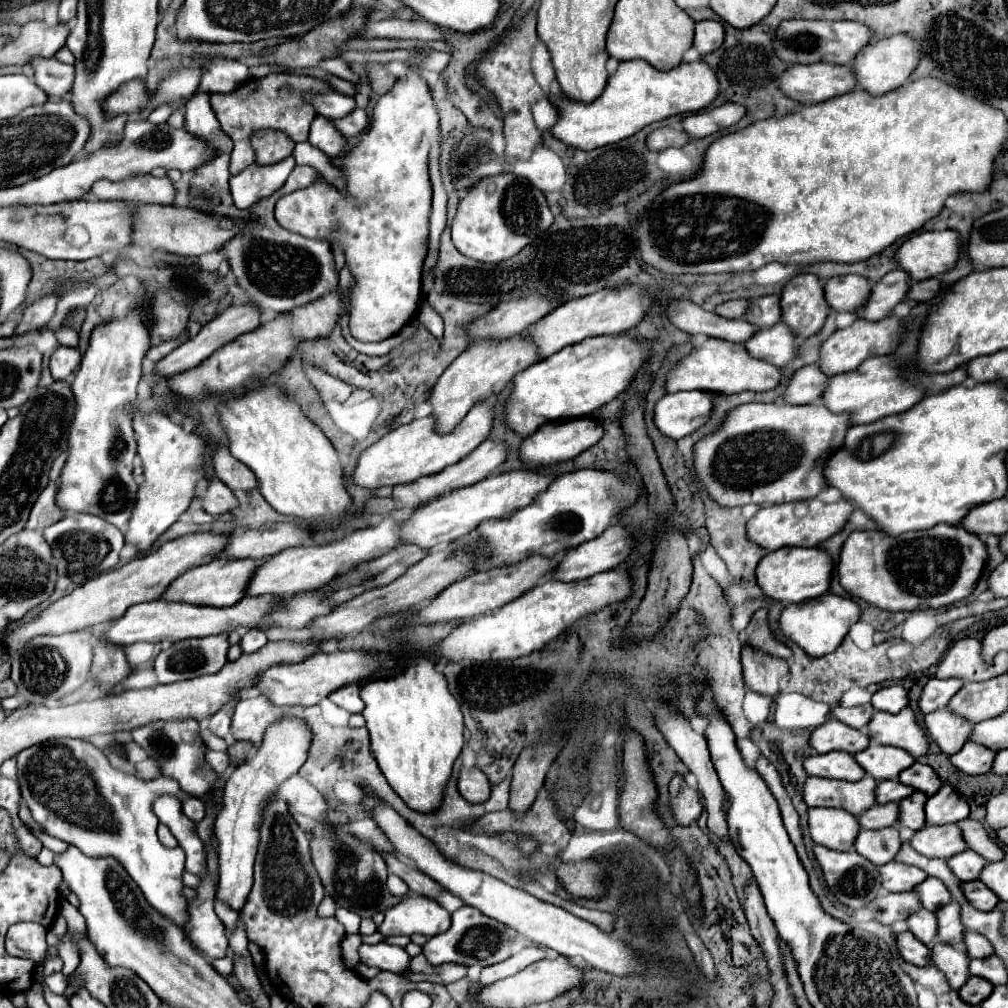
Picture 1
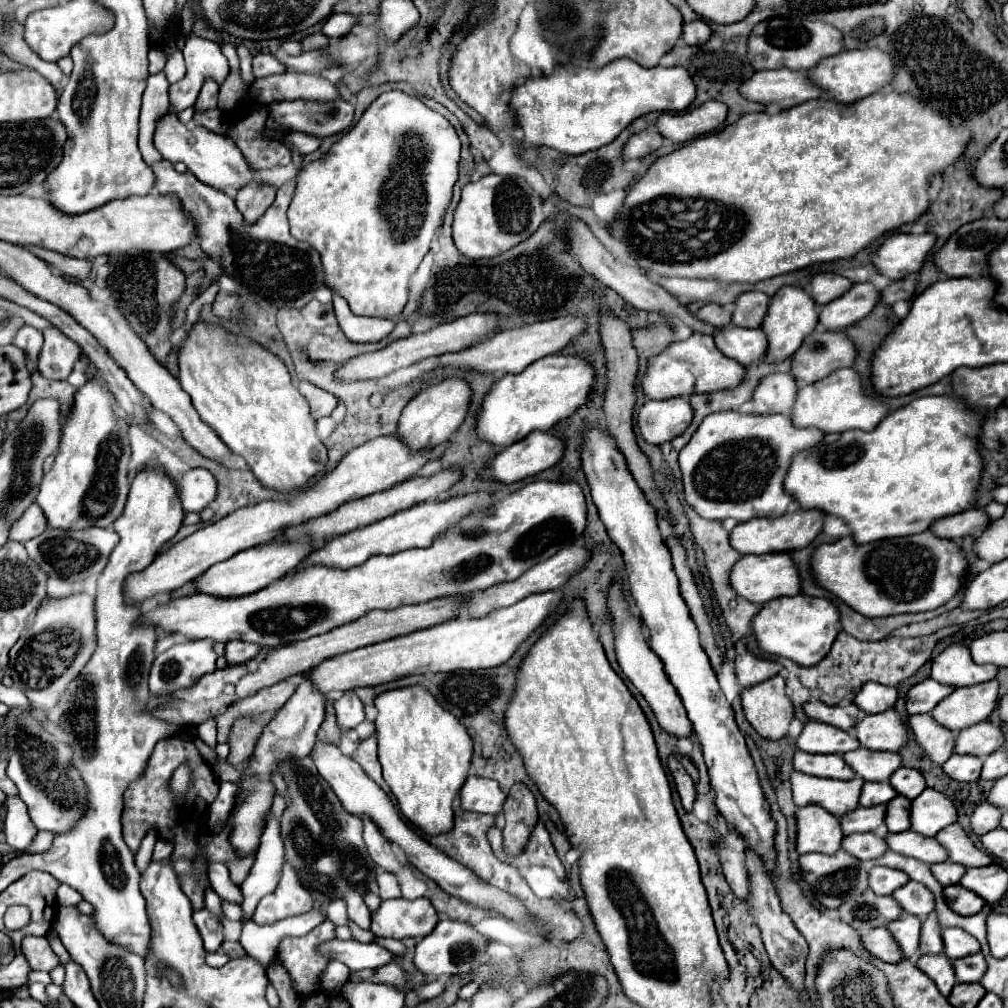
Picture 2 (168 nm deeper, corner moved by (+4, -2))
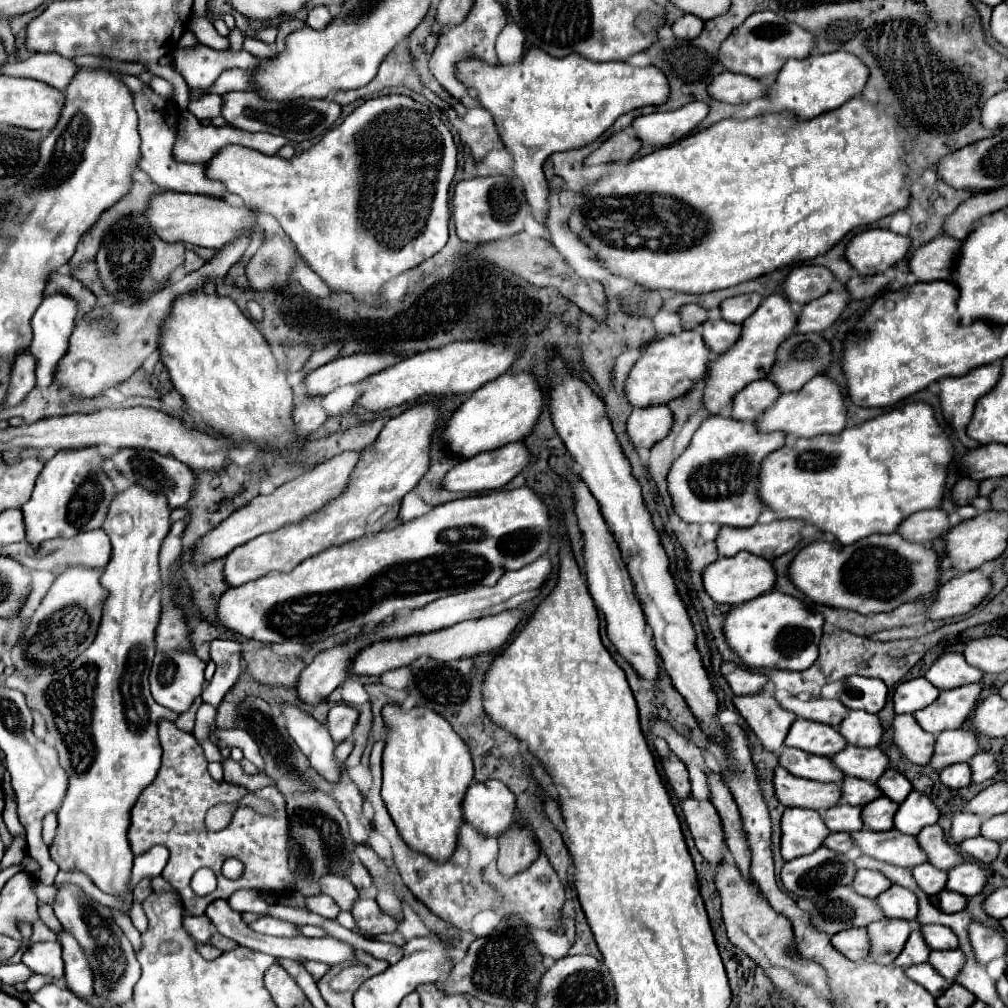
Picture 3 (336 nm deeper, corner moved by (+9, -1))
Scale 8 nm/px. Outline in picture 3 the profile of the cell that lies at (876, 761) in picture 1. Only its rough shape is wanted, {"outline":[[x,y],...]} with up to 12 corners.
{"outline":[[847,746],[833,756],[835,766],[867,782],[889,768],[879,748]]}

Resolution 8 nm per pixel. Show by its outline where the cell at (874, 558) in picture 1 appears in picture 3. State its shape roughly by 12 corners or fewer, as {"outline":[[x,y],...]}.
{"outline":[[901,534],[811,542],[793,584],[817,604],[895,610],[939,586],[939,554]]}

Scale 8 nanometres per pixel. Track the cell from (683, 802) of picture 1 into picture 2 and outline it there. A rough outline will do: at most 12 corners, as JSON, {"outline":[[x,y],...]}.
{"outline":[[674,755],[668,757],[676,789],[684,809],[692,811],[696,787],[682,763]]}

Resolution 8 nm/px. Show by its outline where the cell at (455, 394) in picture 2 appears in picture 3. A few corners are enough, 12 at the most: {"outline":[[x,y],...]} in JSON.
{"outline":[[417,402],[349,488],[225,556],[229,586],[391,528],[429,470],[441,410]]}

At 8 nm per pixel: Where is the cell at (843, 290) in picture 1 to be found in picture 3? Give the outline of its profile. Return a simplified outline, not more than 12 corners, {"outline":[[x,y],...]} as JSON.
{"outline":[[803,264],[785,280],[785,296],[807,304],[825,296],[835,276]]}

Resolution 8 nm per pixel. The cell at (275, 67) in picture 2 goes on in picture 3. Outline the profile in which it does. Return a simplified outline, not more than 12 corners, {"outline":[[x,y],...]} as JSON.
{"outline":[[175,50],[191,90],[209,90],[227,68],[255,68],[241,50]]}

